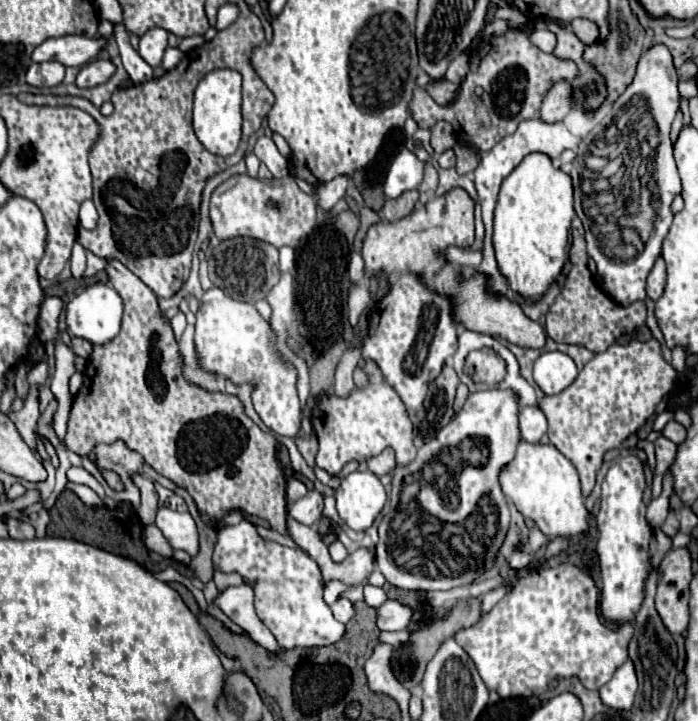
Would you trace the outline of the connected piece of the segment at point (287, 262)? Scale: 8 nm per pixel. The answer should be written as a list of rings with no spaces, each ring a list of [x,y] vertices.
[[[283,246],[281,250],[281,272],[290,272],[293,276],[296,275],[296,252],[289,246]]]

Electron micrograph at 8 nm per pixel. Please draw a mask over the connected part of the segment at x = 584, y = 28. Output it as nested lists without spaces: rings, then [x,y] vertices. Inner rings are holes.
[[[573,20],[571,22],[571,28],[575,32],[575,36],[583,42],[583,44],[593,44],[597,38],[599,38],[599,30],[597,30],[597,24],[589,22],[589,20]]]

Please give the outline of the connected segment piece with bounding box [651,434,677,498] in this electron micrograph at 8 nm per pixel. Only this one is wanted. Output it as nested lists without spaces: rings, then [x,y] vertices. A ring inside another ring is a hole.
[[[663,434],[657,436],[657,440],[655,440],[655,458],[657,458],[657,464],[653,468],[653,486],[651,486],[653,488],[653,498],[657,498],[661,494],[663,476],[669,470],[673,458],[675,458],[675,450],[677,450],[675,442],[665,438]]]

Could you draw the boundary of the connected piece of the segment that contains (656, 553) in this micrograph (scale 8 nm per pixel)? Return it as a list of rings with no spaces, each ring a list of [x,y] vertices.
[[[655,528],[653,542],[651,542],[651,548],[649,548],[649,552],[651,552],[651,564],[657,566],[663,560],[663,556],[669,552],[669,548],[671,548],[671,538],[665,536],[659,528]]]

